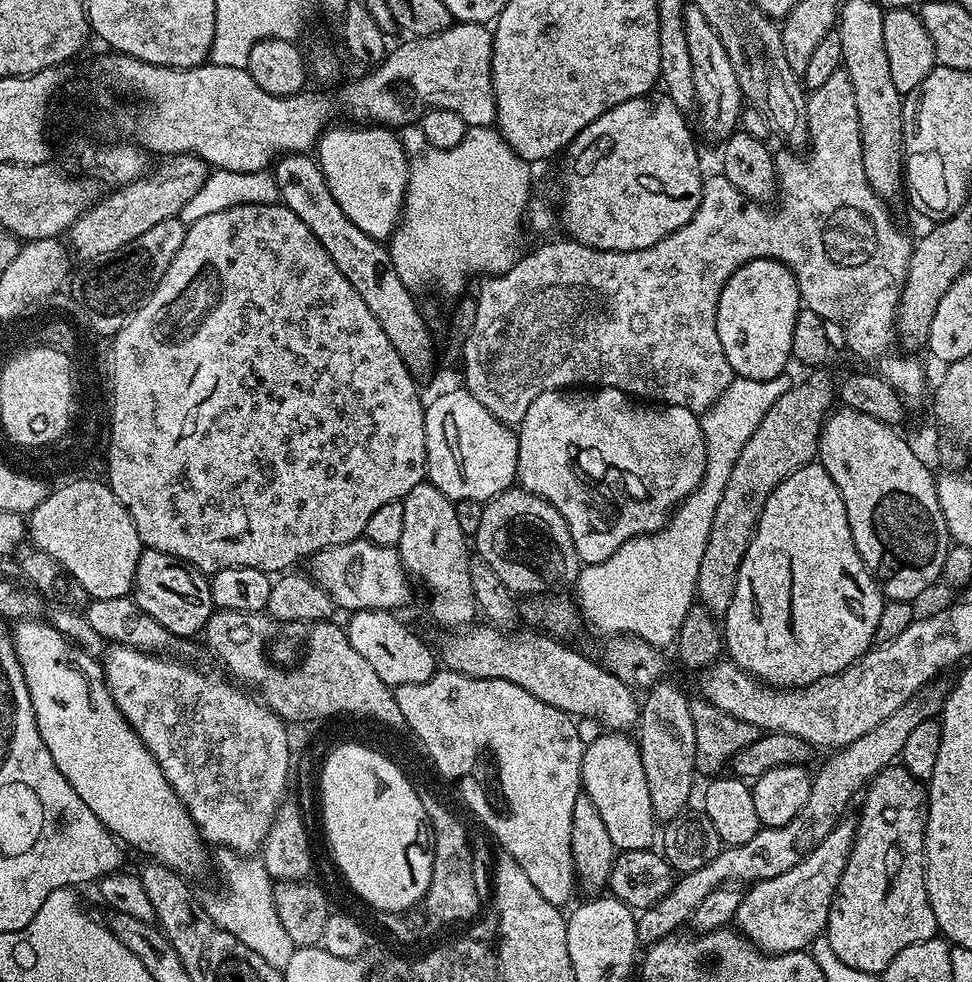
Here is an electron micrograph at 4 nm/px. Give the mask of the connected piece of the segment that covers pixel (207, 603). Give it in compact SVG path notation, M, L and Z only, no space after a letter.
M144 548L140 553L130 595L143 612L154 622L162 622L176 638L203 633L214 611L209 577L182 558L153 548Z

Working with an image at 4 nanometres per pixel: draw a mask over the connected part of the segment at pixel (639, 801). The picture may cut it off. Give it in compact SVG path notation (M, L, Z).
M604 732L592 743L585 745L580 780L583 793L597 806L602 822L609 831L611 841L619 851L649 849L653 844L658 821L653 814L653 803L646 783L646 774L642 767L640 747L635 739L622 732Z

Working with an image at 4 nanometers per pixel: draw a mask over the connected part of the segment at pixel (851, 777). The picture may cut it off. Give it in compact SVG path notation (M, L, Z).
M940 682L925 687L919 695L911 696L905 704L898 706L890 718L878 722L874 730L862 734L862 738L854 738L845 748L835 749L832 756L812 776L810 798L806 798L806 806L786 822L786 826L773 828L761 827L750 842L742 842L742 846L725 847L702 870L683 873L673 883L670 894L659 900L654 906L643 909L637 919L637 938L641 945L647 946L658 942L664 936L671 936L683 924L691 921L694 910L701 904L702 898L714 890L725 886L736 886L739 880L755 882L778 878L778 874L786 874L786 870L794 870L798 862L802 862L825 838L834 830L836 823L845 815L848 803L857 796L873 780L883 768L889 767L899 757L902 746L906 746L906 738L918 727L918 722L926 722L941 715L944 707L946 688Z

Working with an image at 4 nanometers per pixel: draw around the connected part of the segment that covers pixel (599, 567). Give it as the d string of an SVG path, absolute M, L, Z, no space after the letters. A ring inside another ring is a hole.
M781 374L772 380L751 380L745 376L733 378L730 386L700 416L702 434L706 438L706 470L702 474L702 482L691 492L683 502L676 505L676 511L669 516L668 521L656 532L646 536L635 536L630 542L622 542L610 558L601 564L585 564L580 575L576 577L574 591L578 601L578 612L584 616L605 637L611 638L617 634L637 636L647 644L653 644L658 650L675 645L676 635L680 632L686 614L692 609L696 600L696 583L698 582L698 566L702 566L702 553L706 550L706 538L710 538L710 525L714 522L714 510L718 510L718 502L722 502L722 493L726 491L726 481L734 470L734 462L738 462L738 454L750 442L750 434L758 430L758 422L766 418L766 410L786 394L794 383L793 377Z

